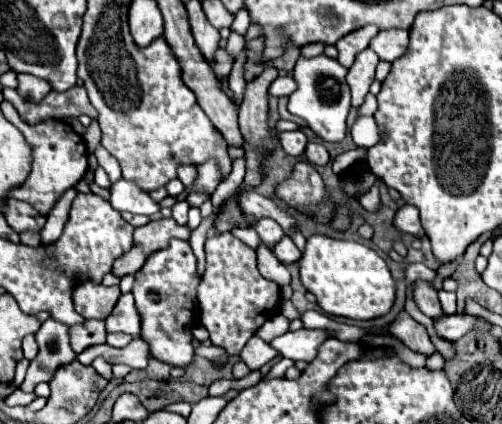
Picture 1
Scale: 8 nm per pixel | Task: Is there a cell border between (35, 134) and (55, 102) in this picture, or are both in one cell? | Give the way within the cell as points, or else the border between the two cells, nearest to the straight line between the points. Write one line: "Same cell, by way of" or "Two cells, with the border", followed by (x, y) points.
Two cells, with the border (5, 100), (12, 103), (17, 108), (20, 116), (30, 124), (36, 124), (36, 122), (44, 121), (45, 119), (64, 120)

